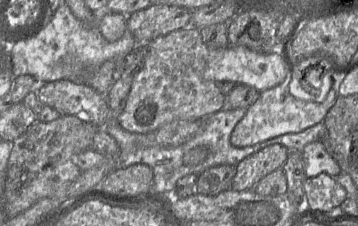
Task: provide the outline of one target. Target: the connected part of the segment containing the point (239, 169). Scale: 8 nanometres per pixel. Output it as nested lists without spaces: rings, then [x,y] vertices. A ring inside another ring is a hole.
[[[275,144],[246,157],[236,165],[231,190],[252,190],[266,175],[282,168],[288,156],[286,147]]]

